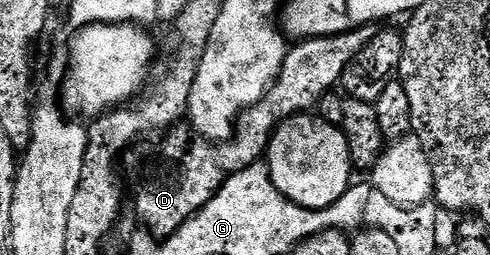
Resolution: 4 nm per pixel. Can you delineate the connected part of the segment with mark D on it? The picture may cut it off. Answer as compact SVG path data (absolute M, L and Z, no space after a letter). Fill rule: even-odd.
M372 26L355 28L349 32L343 32L337 36L314 36L311 40L299 41L289 51L284 59L284 65L279 78L272 83L271 90L263 96L258 103L250 106L236 121L236 130L230 140L223 141L219 146L215 143L202 140L195 135L188 126L173 126L159 137L157 144L147 148L144 142L129 147L122 157L122 168L128 171L128 176L133 180L132 192L136 195L136 216L144 220L143 227L151 232L153 237L167 238L173 232L180 229L189 218L206 202L210 202L212 193L216 192L236 172L246 170L252 164L261 163L268 151L268 143L272 140L272 134L283 120L289 120L292 116L307 113L328 91L334 89L340 83L340 76L346 70L346 66L376 37L377 29Z

